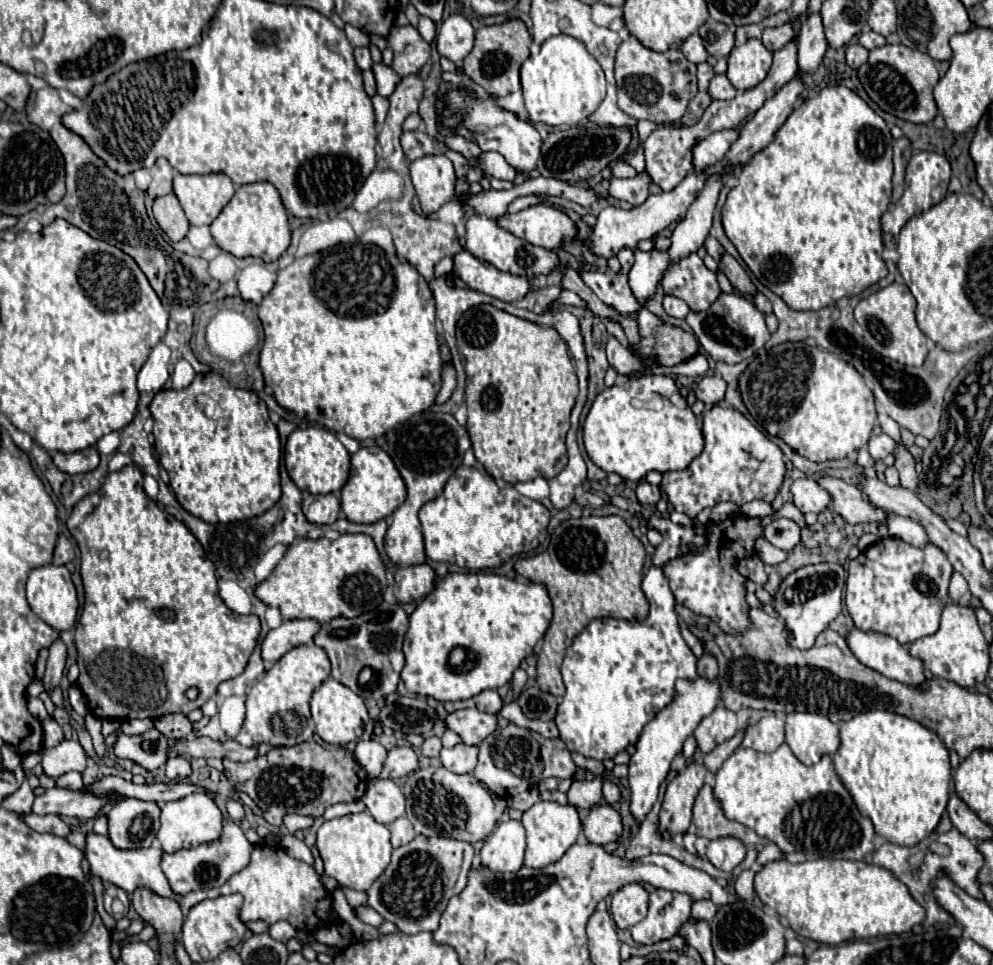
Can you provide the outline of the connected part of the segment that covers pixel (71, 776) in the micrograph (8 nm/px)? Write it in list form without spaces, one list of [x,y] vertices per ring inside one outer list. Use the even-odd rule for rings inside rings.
[[[68,772],[60,778],[56,778],[56,786],[58,788],[68,788],[68,790],[80,790],[84,784],[82,784],[82,776],[78,772]]]

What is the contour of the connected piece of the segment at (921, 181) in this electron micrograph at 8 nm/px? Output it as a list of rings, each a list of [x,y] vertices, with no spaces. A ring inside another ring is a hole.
[[[920,152],[916,156],[910,158],[908,168],[906,168],[906,186],[904,186],[904,194],[902,198],[892,206],[892,210],[888,210],[882,216],[882,230],[890,232],[894,236],[898,236],[898,232],[902,230],[902,226],[916,214],[930,210],[932,206],[936,206],[948,192],[948,182],[950,182],[952,170],[948,160],[942,154],[936,152]]]

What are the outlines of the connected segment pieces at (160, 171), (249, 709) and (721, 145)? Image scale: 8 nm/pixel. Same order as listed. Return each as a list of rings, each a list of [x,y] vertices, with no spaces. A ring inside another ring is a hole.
[[[160,158],[150,170],[152,182],[148,188],[148,196],[154,200],[158,196],[166,196],[172,192],[172,178],[174,178],[174,168],[168,164],[168,160]]]
[[[304,644],[304,646],[296,646],[290,652],[286,652],[266,674],[264,678],[260,678],[246,694],[246,720],[242,730],[236,736],[236,742],[240,742],[242,746],[254,746],[254,744],[262,744],[262,742],[270,742],[274,746],[296,746],[306,742],[308,738],[312,738],[314,734],[314,722],[310,716],[310,696],[312,692],[330,676],[330,660],[326,656],[326,652],[314,644]]]
[[[730,128],[730,130],[714,132],[708,138],[700,140],[700,144],[696,144],[694,148],[694,168],[704,170],[706,166],[718,162],[728,152],[728,148],[738,140],[738,136],[740,132]]]

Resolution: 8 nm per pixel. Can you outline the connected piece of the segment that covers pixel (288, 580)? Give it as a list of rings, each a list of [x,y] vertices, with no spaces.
[[[340,534],[336,540],[296,540],[288,546],[284,558],[274,572],[256,586],[254,594],[268,606],[280,610],[284,620],[316,620],[320,624],[338,616],[356,618],[382,604],[388,588],[386,566],[378,558],[378,550],[366,534]]]

